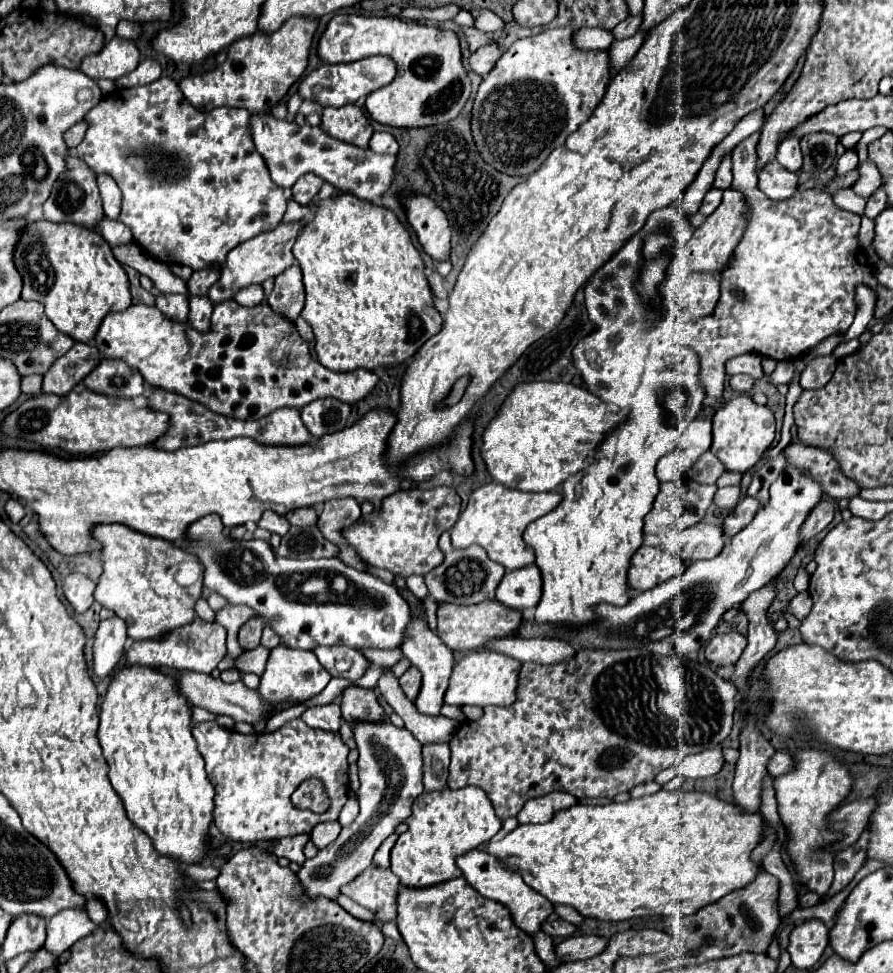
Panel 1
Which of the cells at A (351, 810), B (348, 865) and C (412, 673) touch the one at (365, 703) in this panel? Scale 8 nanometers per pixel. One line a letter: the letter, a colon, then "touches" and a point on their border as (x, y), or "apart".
A: apart
B: touches (368, 721)
C: apart

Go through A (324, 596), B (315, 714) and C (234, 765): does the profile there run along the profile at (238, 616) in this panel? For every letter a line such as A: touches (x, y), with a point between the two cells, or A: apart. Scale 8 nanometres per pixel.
A: touches (243, 605)
B: apart
C: apart

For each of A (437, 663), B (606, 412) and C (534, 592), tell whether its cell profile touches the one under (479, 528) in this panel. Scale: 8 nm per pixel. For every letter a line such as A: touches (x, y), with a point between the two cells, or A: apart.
A: apart
B: touches (523, 490)
C: touches (520, 567)

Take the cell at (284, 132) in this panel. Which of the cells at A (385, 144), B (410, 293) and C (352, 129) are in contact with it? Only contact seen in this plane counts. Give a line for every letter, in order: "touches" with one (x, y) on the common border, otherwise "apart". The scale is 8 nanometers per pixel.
A: touches (380, 153)
B: touches (358, 197)
C: touches (343, 140)

